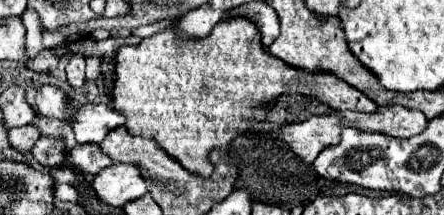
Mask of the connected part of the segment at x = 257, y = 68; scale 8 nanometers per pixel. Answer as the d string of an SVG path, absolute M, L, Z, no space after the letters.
M233 17L223 23L217 23L209 37L201 41L189 41L189 39L177 39L173 29L161 31L153 37L141 39L139 45L125 45L119 47L115 57L115 91L113 91L113 107L125 115L127 129L133 135L149 137L153 139L169 157L175 161L181 161L181 165L199 175L209 177L213 173L213 163L209 159L209 153L213 149L227 151L235 137L247 133L253 125L253 121L265 121L267 113L265 107L277 101L281 95L299 93L319 99L321 103L327 103L331 109L351 109L361 113L375 113L377 105L361 95L357 89L347 85L345 81L337 79L329 73L317 73L307 75L279 57L267 53L261 45L261 37L257 33L257 27L243 17Z

